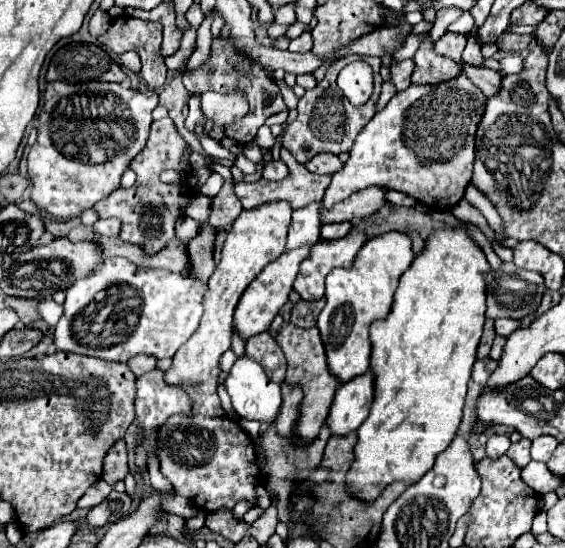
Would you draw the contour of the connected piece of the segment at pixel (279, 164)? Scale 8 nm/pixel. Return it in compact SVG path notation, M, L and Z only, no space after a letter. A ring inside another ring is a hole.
M270 160L262 162L262 176L268 180L282 180L288 174L286 164L282 160Z

